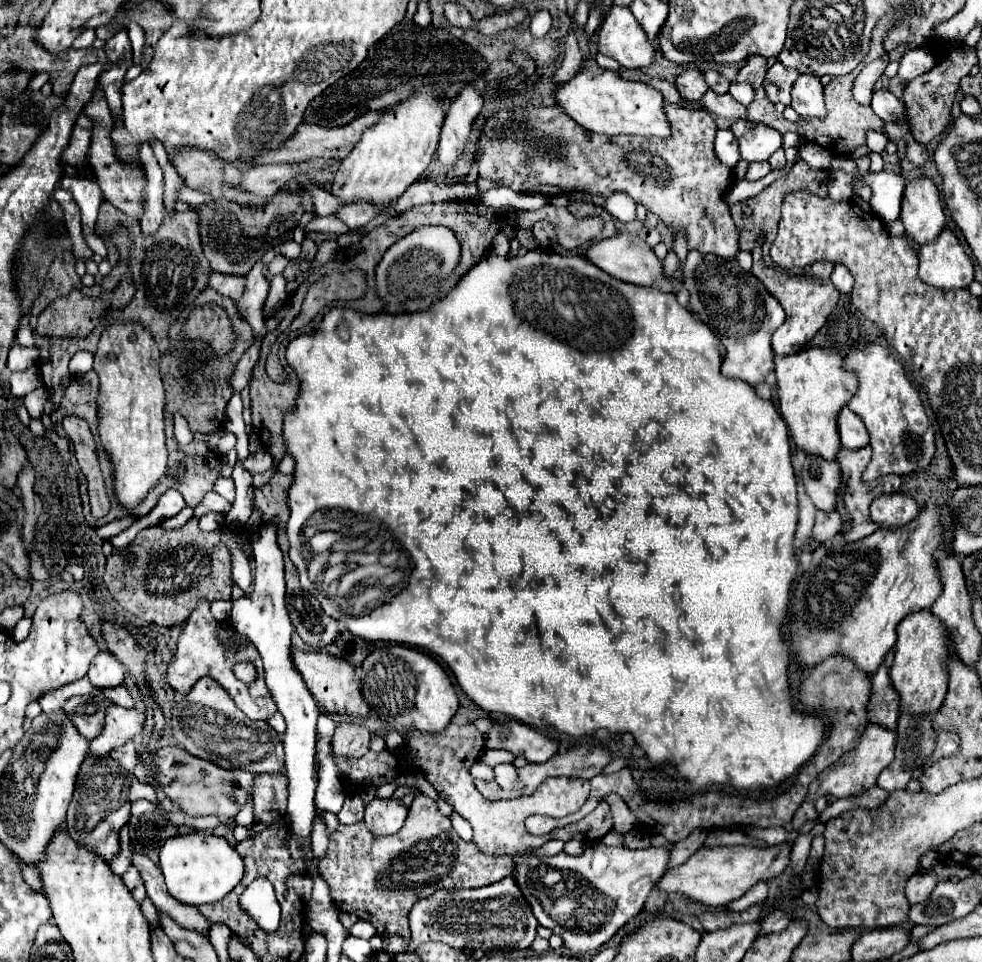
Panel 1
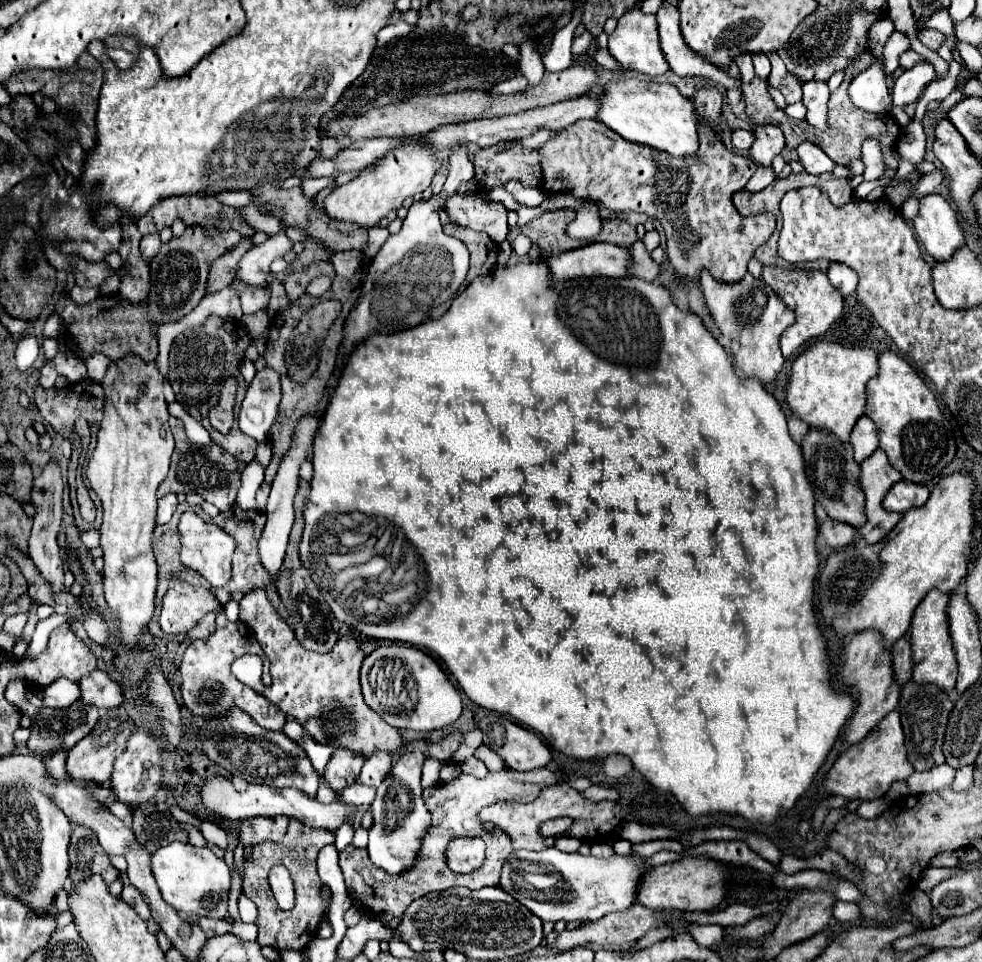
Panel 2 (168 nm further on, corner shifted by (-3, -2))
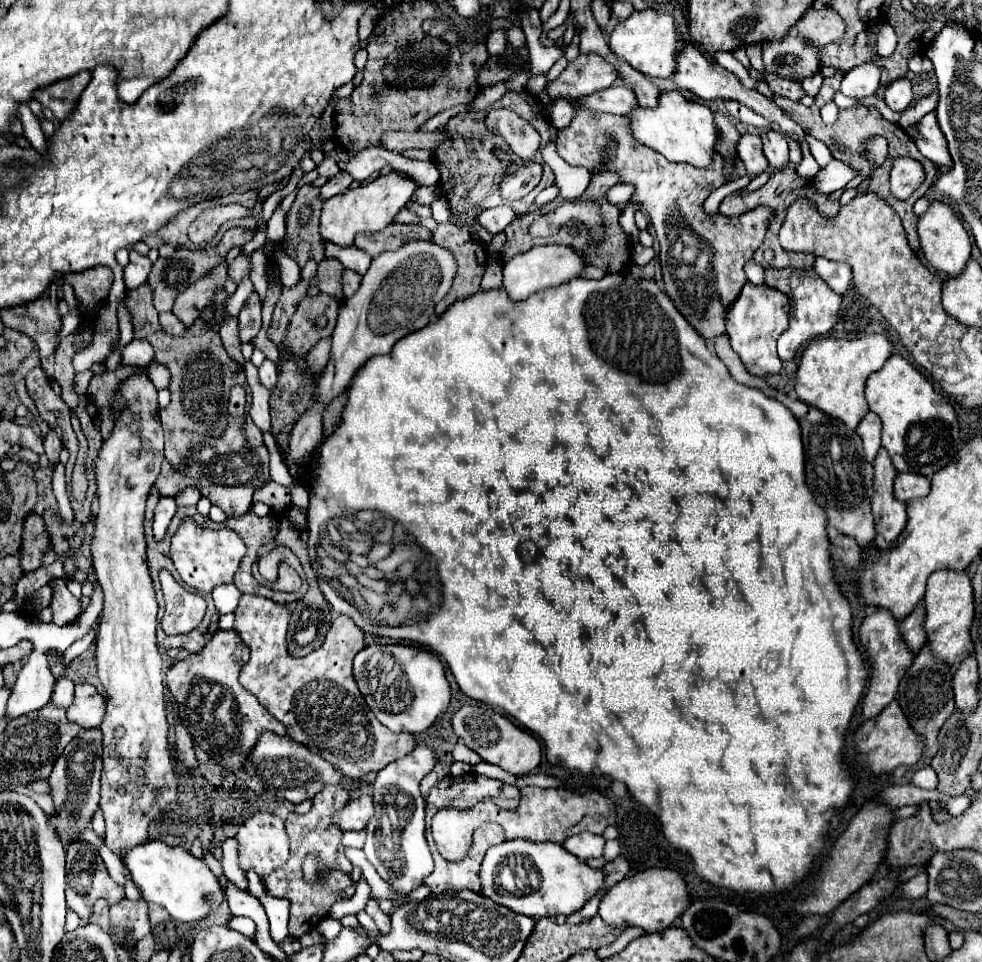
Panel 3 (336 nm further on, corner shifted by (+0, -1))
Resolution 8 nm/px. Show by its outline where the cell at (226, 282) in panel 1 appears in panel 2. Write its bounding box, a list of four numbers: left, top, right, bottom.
[231,281,271,313]

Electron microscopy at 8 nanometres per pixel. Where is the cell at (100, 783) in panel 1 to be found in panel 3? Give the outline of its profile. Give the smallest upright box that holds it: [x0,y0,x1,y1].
[66,842,124,920]

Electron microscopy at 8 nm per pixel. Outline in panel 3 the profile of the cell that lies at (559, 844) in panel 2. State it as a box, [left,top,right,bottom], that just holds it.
[564,832,604,862]

